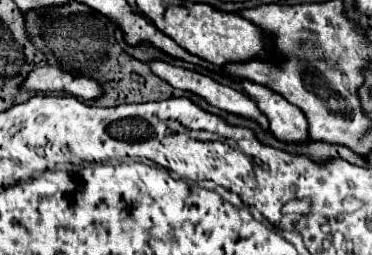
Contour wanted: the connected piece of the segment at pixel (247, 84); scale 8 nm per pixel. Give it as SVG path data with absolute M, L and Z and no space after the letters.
M240 79L240 87L268 117L270 131L280 141L304 141L308 137L306 117L296 105L288 103L282 95L276 95L276 91L264 87L262 83L254 83L252 79Z

